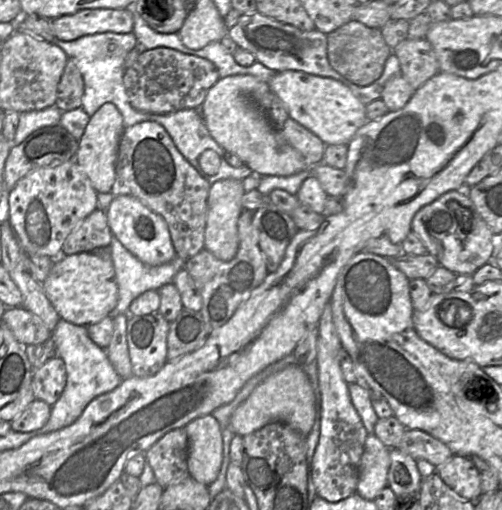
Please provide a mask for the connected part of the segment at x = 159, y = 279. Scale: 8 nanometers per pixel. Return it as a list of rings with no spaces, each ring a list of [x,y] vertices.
[[[113,234],[110,248],[118,287],[118,302],[113,314],[128,313],[129,306],[135,298],[147,290],[159,290],[163,285],[173,283],[174,276],[185,267],[185,260],[179,256],[175,256],[171,261],[158,266],[145,264],[129,252]]]

